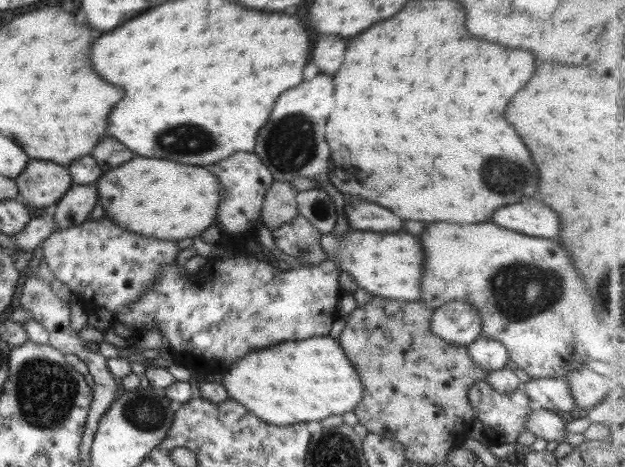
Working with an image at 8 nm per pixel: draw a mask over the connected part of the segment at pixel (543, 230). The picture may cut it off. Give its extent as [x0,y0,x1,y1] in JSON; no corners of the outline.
[491,198,557,238]

